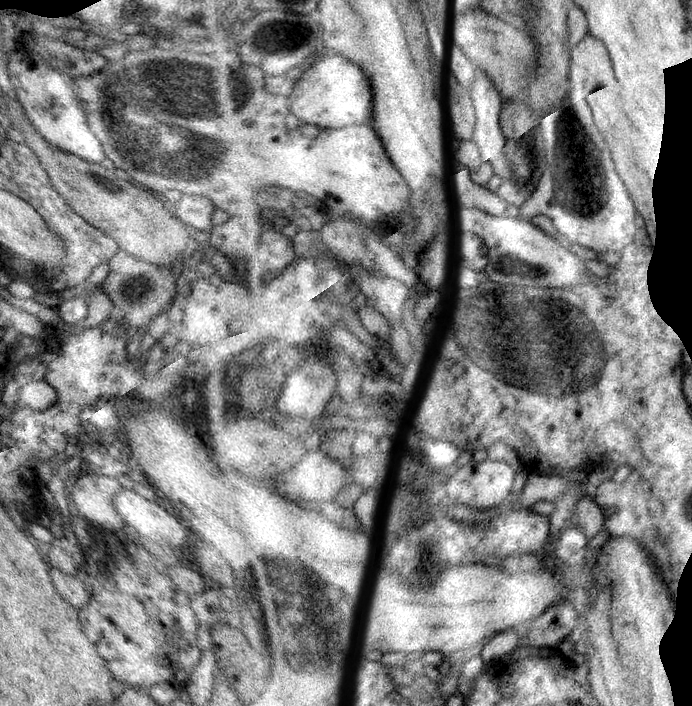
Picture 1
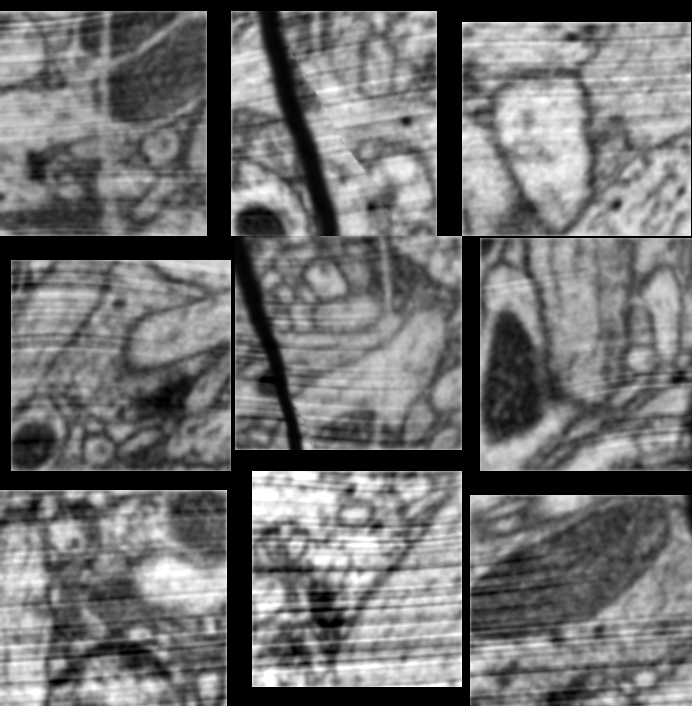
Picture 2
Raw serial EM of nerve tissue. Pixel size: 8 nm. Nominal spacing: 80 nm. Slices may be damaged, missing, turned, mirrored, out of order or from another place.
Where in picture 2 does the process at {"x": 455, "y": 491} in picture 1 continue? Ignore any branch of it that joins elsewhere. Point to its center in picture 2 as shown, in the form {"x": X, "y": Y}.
{"x": 608, "y": 705}

